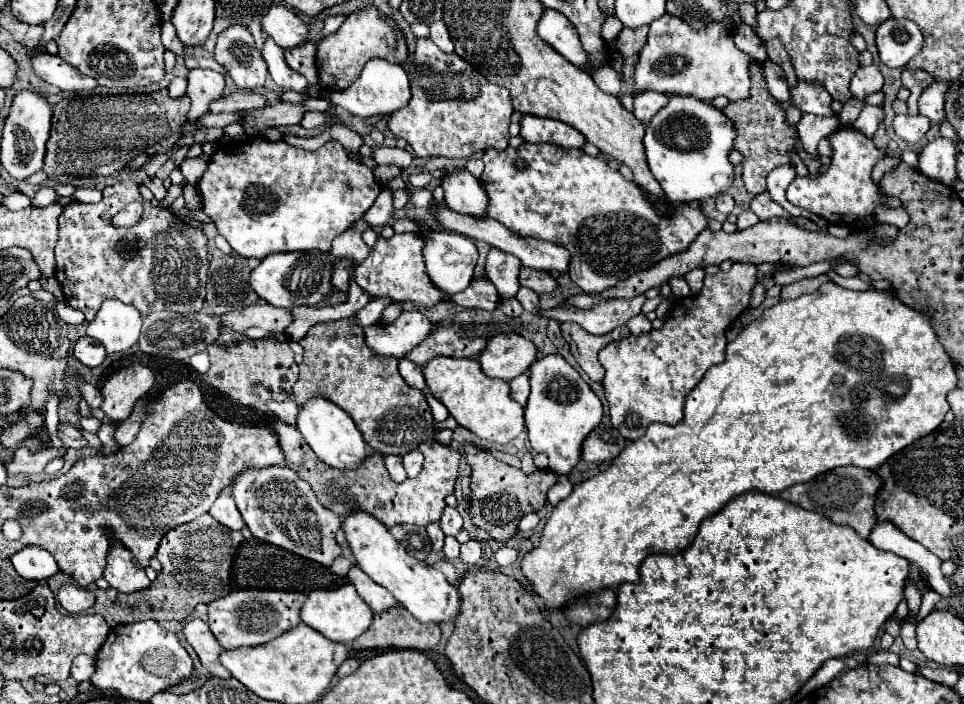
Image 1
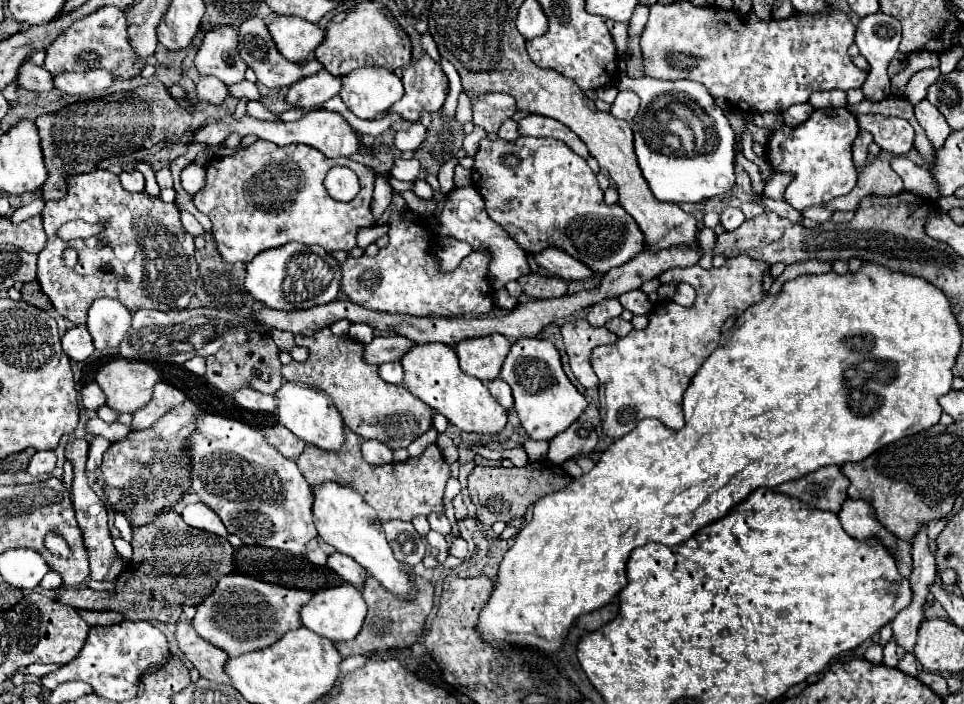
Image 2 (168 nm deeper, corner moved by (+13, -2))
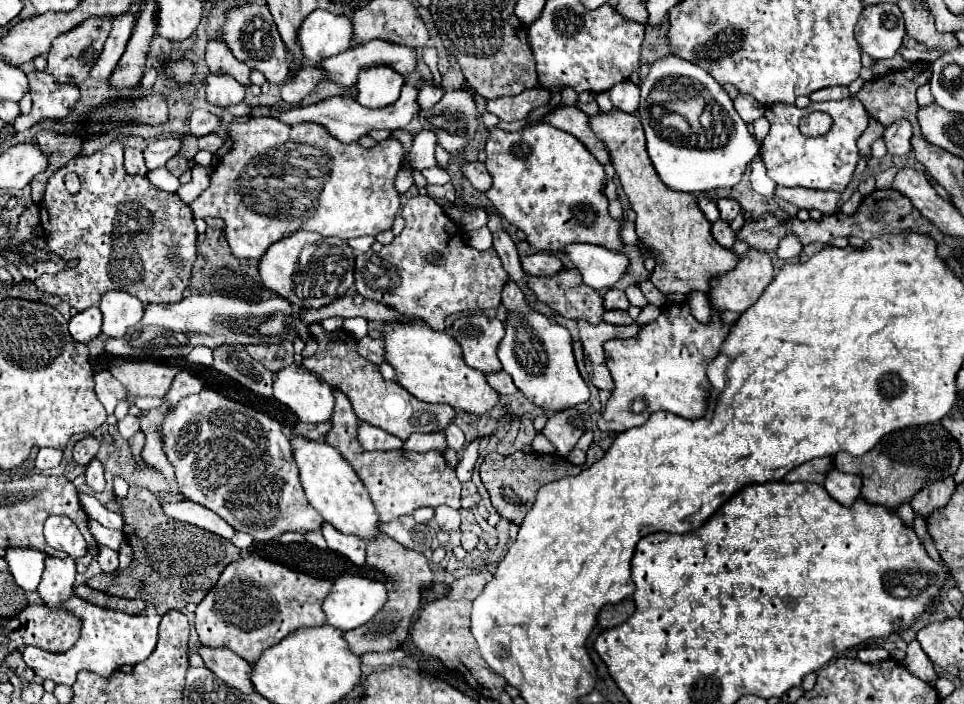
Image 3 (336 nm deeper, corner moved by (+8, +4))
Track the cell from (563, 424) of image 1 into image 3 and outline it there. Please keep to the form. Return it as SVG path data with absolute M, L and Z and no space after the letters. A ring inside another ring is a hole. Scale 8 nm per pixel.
M509 281L503 287L501 303L507 309L507 333L497 347L497 355L503 363L503 369L513 377L517 389L535 405L551 411L569 409L581 401L587 401L589 387L579 375L571 333L563 325L557 325L543 313L535 311L515 281Z

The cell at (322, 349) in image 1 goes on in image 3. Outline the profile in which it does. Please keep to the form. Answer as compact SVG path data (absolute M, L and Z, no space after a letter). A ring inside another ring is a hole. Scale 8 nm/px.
M313 323L311 327L313 339L319 343L319 349L313 357L303 359L303 367L309 371L317 373L323 381L327 381L331 387L339 387L345 391L349 401L353 403L353 409L361 421L367 421L375 427L381 427L383 431L399 437L405 441L411 433L433 433L433 431L443 431L453 419L455 419L455 409L447 405L429 405L413 395L409 395L397 381L387 381L381 377L377 365L371 361L363 359L357 353L357 343L351 335L345 331L325 331L321 325Z

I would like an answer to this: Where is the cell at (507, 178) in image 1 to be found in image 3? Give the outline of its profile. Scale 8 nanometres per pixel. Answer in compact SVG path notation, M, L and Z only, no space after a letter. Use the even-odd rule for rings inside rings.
M533 125L533 127L525 127L525 129L521 129L521 131L515 131L515 133L507 133L507 131L501 131L501 129L491 129L491 131L489 131L489 137L487 137L487 147L485 147L485 151L487 151L485 167L487 167L487 171L493 175L493 185L491 185L491 189L487 191L487 197L489 197L489 201L493 203L493 207L497 209L497 213L501 213L511 225L515 225L517 229L521 229L521 231L527 235L527 241L529 241L531 247L535 247L537 251L551 251L551 253L561 251L563 247L567 247L567 245L571 245L571 243L595 243L595 245L601 245L601 247L611 249L611 251L621 251L621 249L623 249L623 243L621 243L621 239L619 239L619 229L621 229L621 223L623 223L625 219L613 221L613 219L609 217L607 197L605 197L605 193L603 193L603 189L605 189L605 171L603 171L603 165L587 151L587 147L583 147L583 143L581 143L577 137L573 137L571 133L565 133L565 131L561 131L561 129L555 129L555 127L551 127L551 125Z

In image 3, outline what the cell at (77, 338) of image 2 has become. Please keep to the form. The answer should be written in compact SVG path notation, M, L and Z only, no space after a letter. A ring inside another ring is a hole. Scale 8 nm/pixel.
M89 307L87 311L77 313L69 321L69 333L79 343L89 343L101 333L101 311L97 307Z

